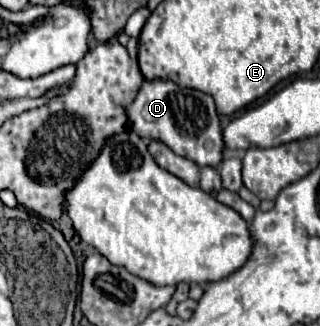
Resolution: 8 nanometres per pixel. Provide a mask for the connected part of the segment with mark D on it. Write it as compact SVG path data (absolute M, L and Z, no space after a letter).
M144 80L138 96L130 106L126 106L126 116L132 130L150 140L162 140L178 156L196 162L200 168L218 168L224 160L224 138L220 128L220 118L210 94L180 88L170 80Z

